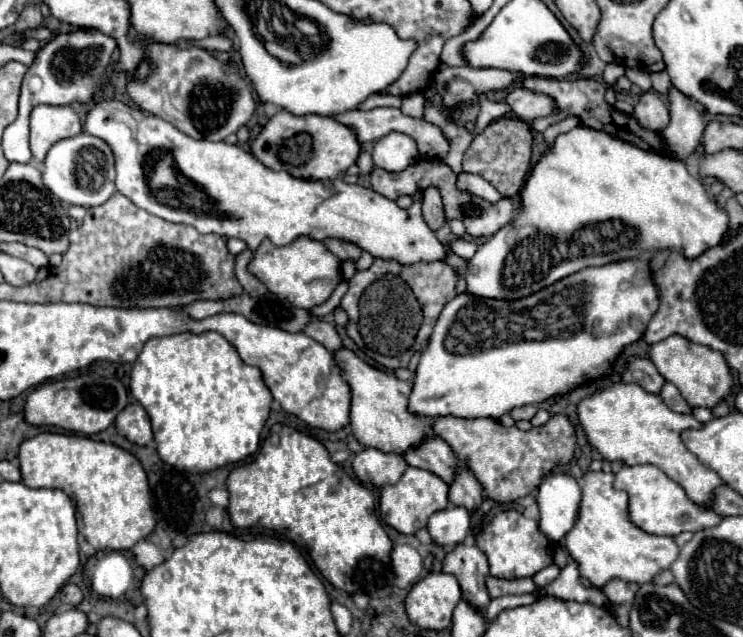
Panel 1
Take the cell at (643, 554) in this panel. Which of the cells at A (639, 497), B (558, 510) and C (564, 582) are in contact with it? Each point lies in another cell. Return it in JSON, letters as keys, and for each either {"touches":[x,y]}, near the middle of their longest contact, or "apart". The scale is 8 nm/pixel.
{"A":{"touches":[630,516]},"B":{"touches":[579,512]},"C":{"touches":[577,564]}}

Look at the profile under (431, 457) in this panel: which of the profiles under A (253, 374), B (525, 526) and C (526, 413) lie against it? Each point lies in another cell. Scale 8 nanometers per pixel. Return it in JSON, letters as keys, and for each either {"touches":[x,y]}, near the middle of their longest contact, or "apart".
{"A":"apart","B":"apart","C":"apart"}

